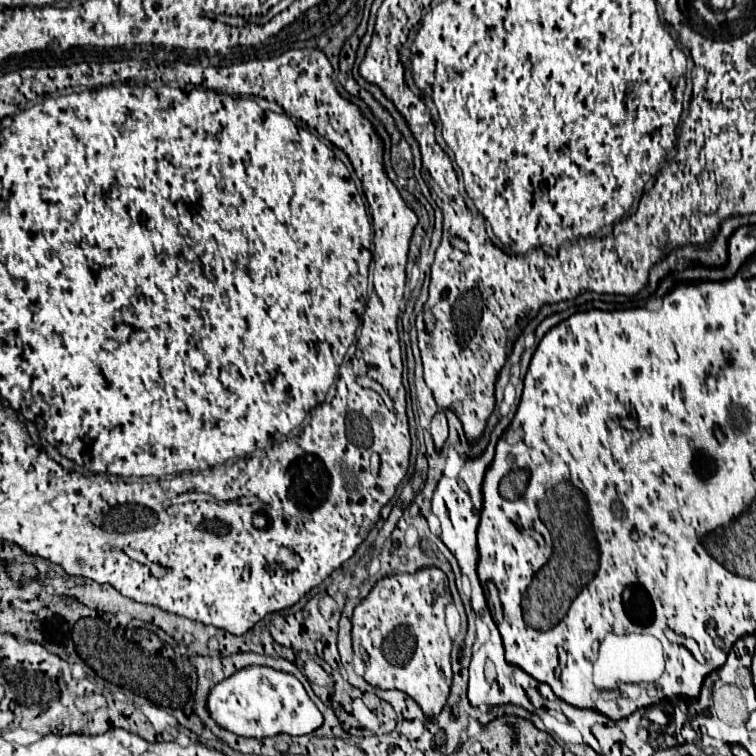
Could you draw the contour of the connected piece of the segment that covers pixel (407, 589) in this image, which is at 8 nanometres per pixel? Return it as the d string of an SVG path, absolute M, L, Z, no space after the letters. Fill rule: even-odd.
M426 566L414 574L380 578L354 608L352 616L352 644L354 654L361 656L366 664L364 680L378 688L406 692L430 718L442 712L452 684L452 640L444 622L448 602L452 602L452 594L446 574L436 566Z

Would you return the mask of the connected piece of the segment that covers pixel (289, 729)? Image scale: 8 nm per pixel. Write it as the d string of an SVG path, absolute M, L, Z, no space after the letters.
M268 666L238 670L230 678L216 684L208 696L208 710L220 726L246 738L264 738L284 732L292 736L310 734L322 722L320 710L310 700L298 678Z

